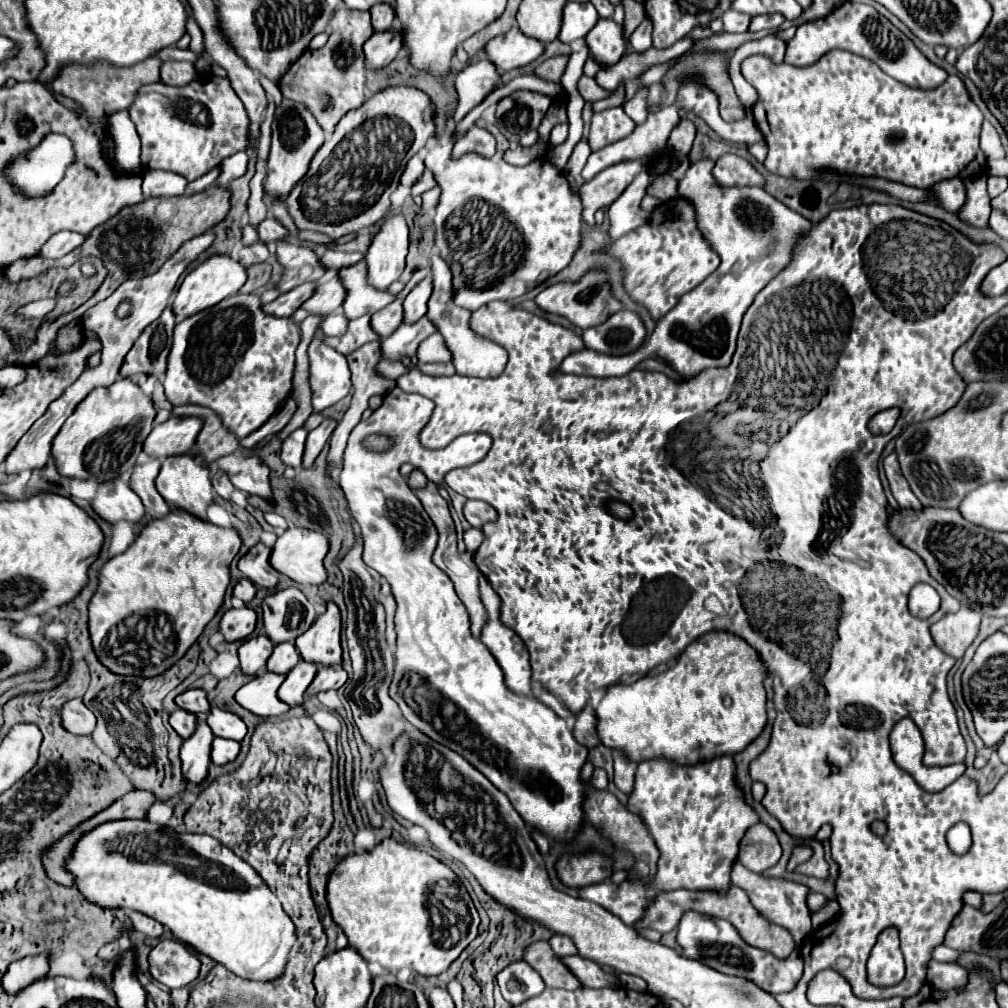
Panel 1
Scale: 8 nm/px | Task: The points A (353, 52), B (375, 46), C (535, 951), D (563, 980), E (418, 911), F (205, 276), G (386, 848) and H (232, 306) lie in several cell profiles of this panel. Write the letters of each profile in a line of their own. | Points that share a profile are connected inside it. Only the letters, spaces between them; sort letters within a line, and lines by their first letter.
A
B
C D
E G
F
H

